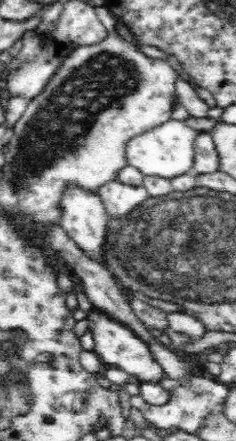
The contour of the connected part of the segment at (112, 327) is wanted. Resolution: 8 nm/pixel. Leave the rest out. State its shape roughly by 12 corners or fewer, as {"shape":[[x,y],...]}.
{"shape":[[105,311],[85,318],[101,362],[139,382],[160,383],[165,371],[147,344]]}

